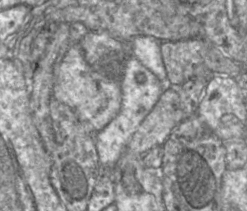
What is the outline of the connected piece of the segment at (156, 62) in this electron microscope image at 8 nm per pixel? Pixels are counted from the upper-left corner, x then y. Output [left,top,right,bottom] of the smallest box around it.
[128,36,172,91]

